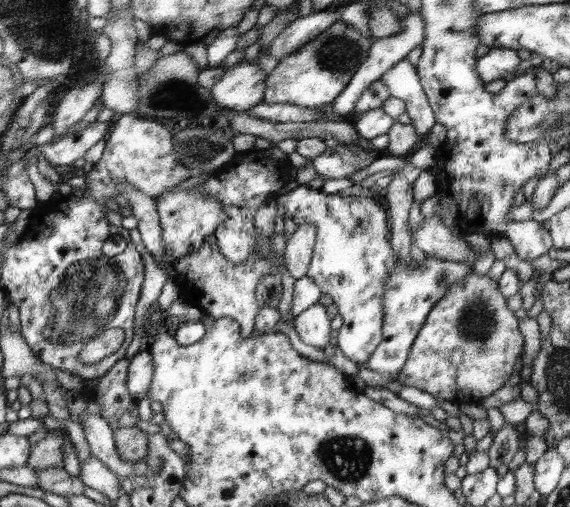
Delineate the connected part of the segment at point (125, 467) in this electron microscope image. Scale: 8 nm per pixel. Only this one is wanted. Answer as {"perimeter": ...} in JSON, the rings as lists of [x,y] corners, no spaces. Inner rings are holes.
{"perimeter":[[[96,413],[86,416],[81,425],[92,456],[98,458],[120,480],[128,478],[132,474],[133,463],[120,459],[120,455],[114,447],[115,431],[111,429],[109,423],[99,413]]]}

